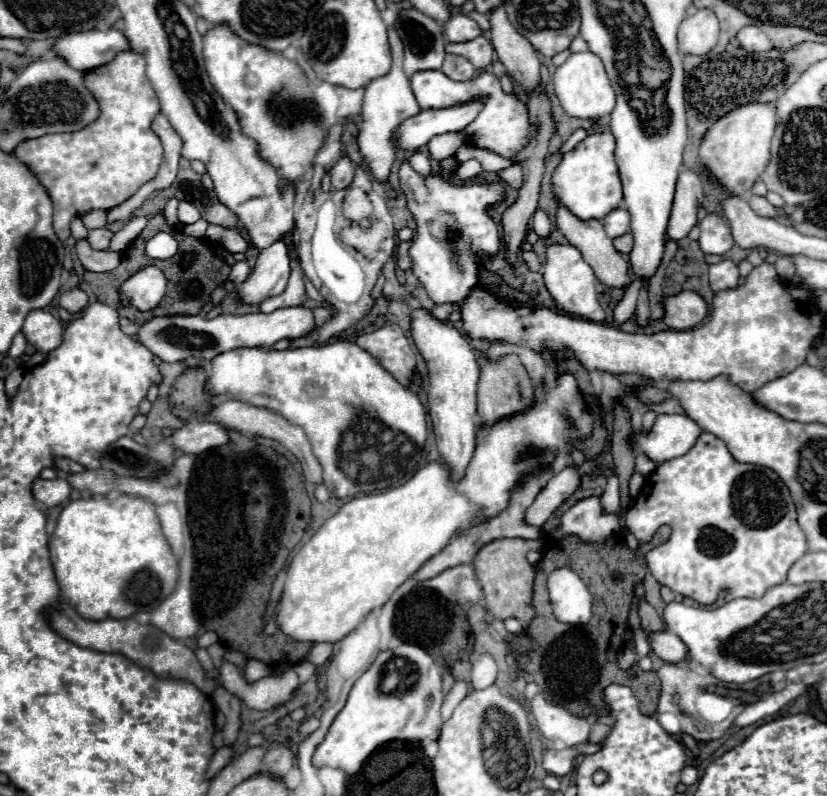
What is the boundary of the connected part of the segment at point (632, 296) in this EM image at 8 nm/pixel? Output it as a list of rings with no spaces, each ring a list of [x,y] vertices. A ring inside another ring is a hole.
[[[634,278],[626,290],[624,298],[618,302],[614,308],[614,318],[612,326],[618,328],[621,324],[628,322],[636,310],[638,296],[644,281],[640,278]]]

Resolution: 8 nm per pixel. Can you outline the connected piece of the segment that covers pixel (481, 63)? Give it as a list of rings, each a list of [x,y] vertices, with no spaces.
[[[478,36],[478,38],[474,38],[474,40],[462,42],[462,44],[452,44],[452,42],[448,42],[448,44],[446,44],[446,52],[464,56],[464,58],[470,60],[470,64],[474,64],[474,68],[478,68],[478,70],[484,70],[488,64],[492,64],[492,56],[494,56],[492,44],[490,44],[484,36]]]

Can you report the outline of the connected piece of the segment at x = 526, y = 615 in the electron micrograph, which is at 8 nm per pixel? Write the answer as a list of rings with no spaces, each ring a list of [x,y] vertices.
[[[500,538],[484,544],[474,556],[476,578],[484,590],[486,610],[496,620],[518,618],[520,622],[530,622],[534,618],[532,602],[532,582],[534,566],[526,560],[528,550],[542,550],[542,540],[524,540],[524,538]]]

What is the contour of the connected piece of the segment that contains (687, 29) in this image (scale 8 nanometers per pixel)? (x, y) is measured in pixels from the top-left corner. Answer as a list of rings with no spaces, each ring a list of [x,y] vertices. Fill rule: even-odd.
[[[698,10],[694,16],[682,20],[678,30],[678,48],[682,54],[694,54],[694,56],[708,54],[714,48],[716,40],[718,40],[718,18],[712,10]]]

